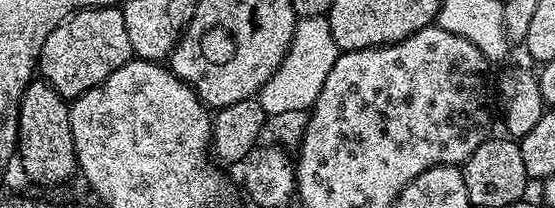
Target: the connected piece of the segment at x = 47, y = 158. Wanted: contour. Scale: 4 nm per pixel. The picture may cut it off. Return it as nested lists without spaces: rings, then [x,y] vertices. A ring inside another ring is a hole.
[[[31,79],[18,104],[17,159],[22,159],[22,168],[30,180],[38,184],[62,184],[70,175],[75,175],[78,155],[70,129],[70,104],[47,80]]]

